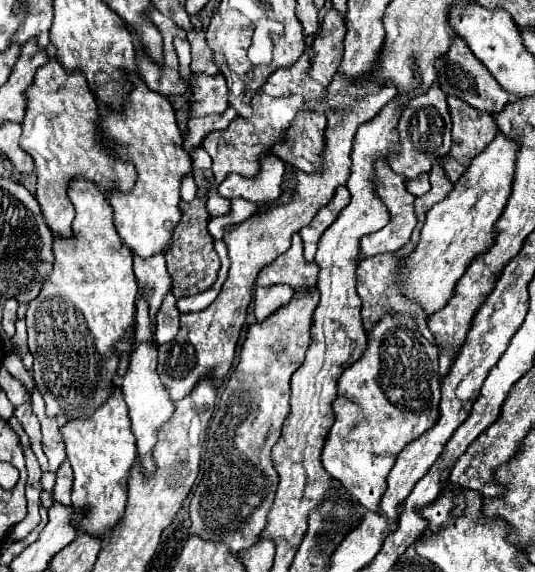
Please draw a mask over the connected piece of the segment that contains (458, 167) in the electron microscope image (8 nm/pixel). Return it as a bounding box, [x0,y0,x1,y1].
[442,97,498,181]

